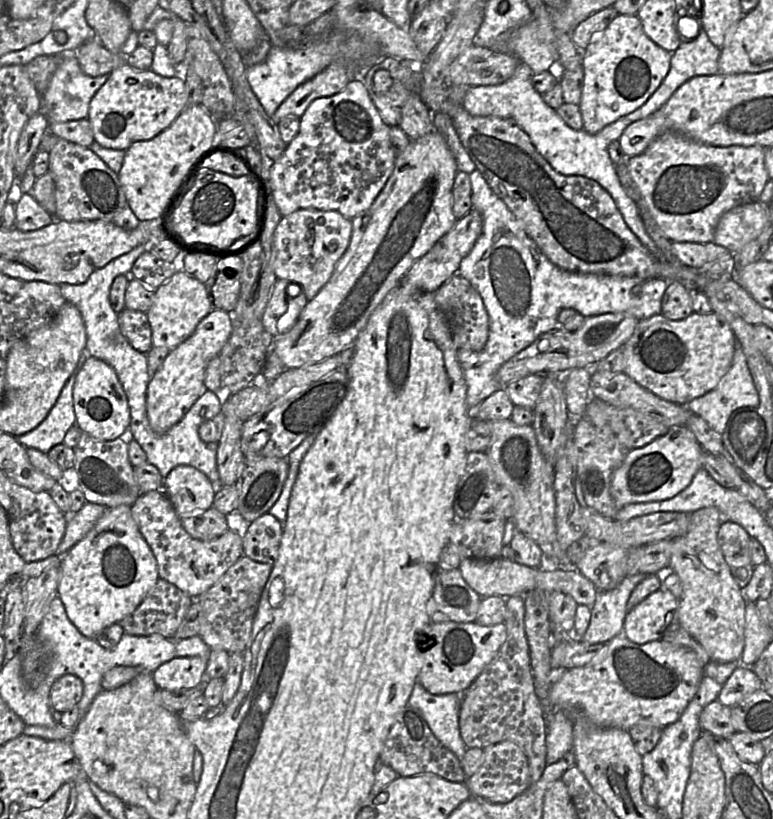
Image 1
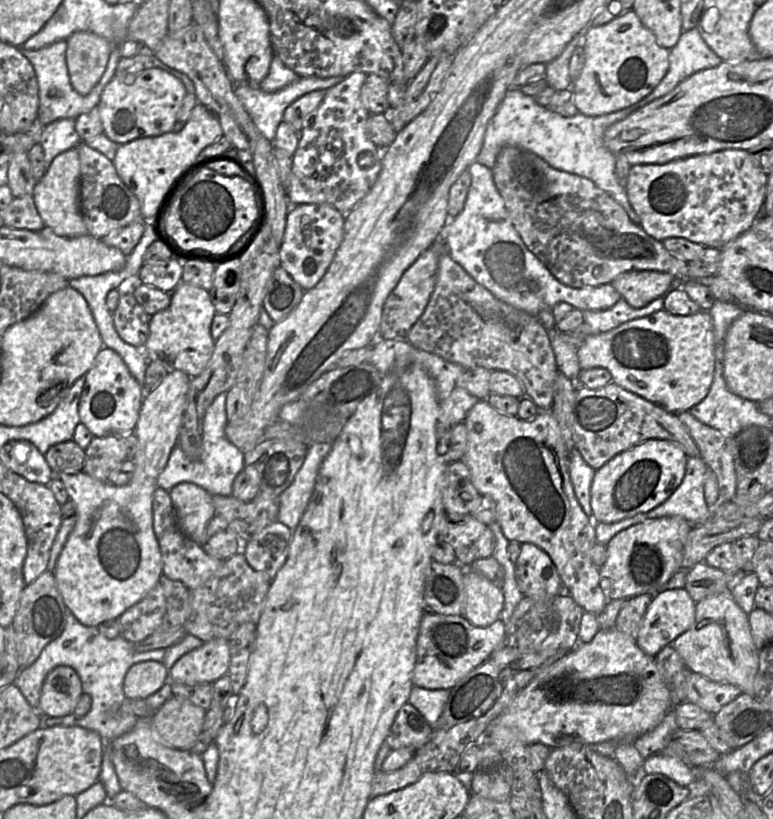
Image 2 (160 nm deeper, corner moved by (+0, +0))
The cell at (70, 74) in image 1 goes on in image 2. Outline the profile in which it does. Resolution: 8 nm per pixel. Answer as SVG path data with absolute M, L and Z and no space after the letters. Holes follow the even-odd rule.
M66 40L57 41L47 47L39 50L20 49L23 56L31 63L35 71L39 88L39 108L37 122L40 127L63 118L76 119L83 113L90 112L97 107L101 98L101 94L108 82L115 76L115 70L121 57L121 44L113 46L109 56L108 64L100 81L87 95L81 95L76 92L70 82L69 73L66 63Z

